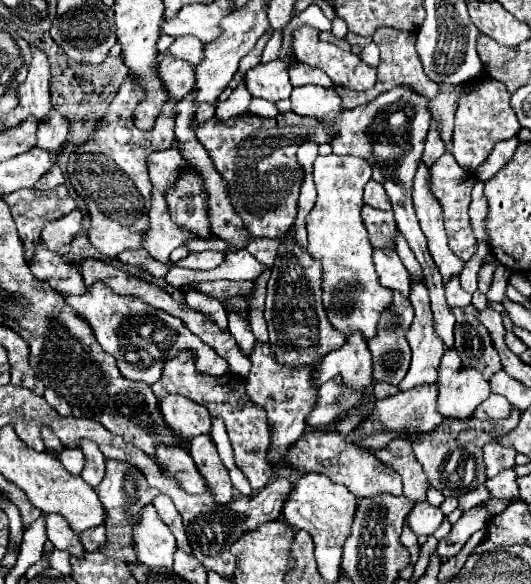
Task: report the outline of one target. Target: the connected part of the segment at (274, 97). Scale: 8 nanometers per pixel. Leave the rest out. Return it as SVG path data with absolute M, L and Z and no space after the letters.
M278 58L246 72L246 84L250 84L250 94L270 102L288 100L292 92L292 84L288 80L288 68L290 64Z

